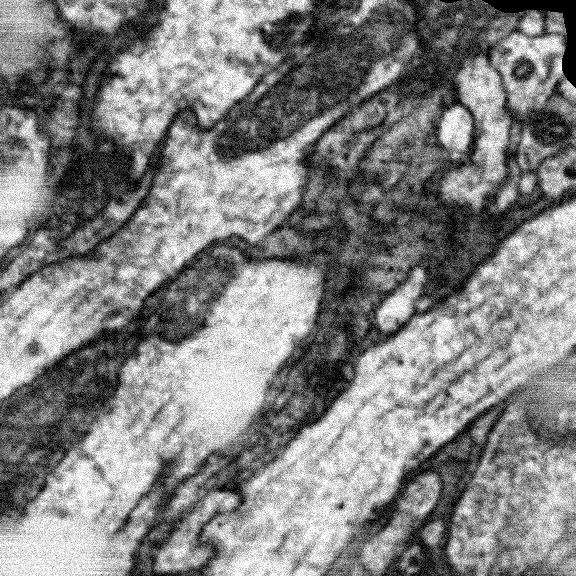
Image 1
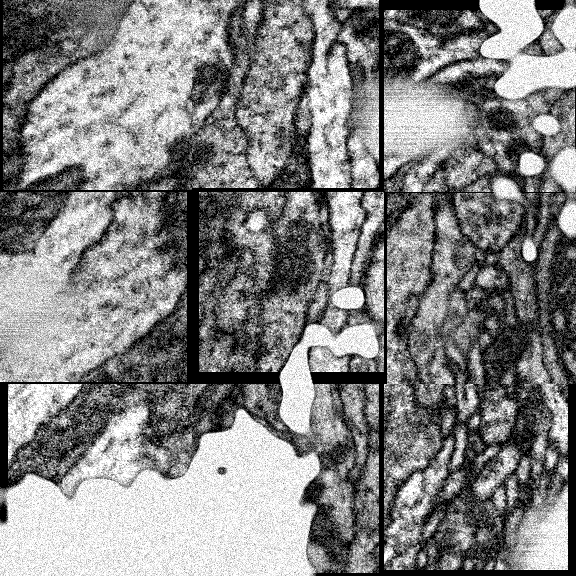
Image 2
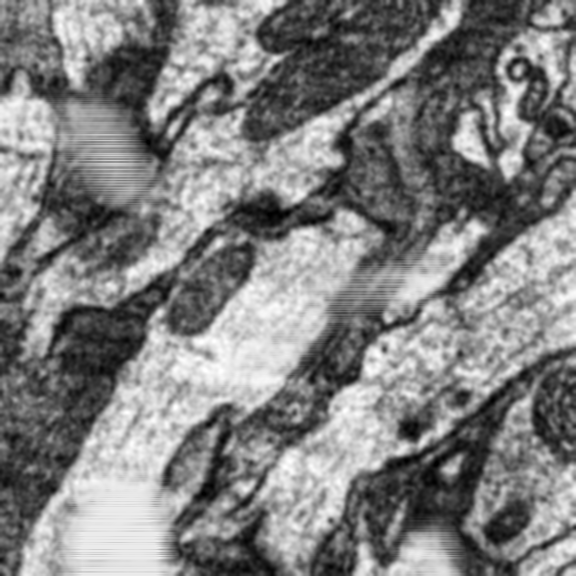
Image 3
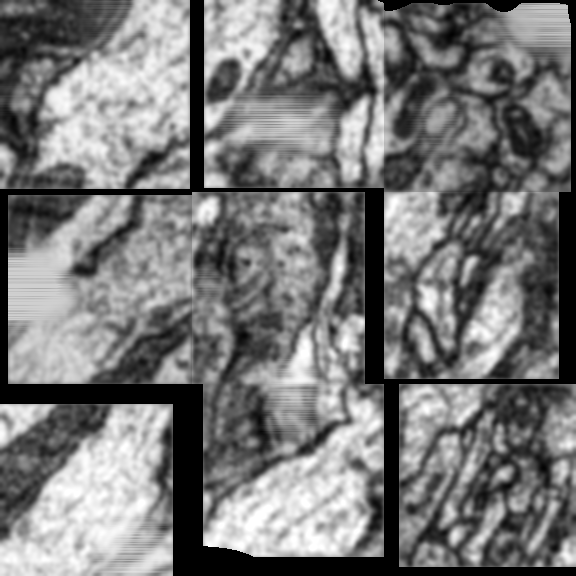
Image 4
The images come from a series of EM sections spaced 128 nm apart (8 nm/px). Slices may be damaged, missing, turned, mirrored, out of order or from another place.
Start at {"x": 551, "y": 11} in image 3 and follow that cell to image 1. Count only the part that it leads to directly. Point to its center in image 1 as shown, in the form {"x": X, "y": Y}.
{"x": 535, "y": 24}

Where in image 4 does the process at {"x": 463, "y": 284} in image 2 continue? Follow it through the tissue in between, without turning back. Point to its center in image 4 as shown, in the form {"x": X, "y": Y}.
{"x": 491, "y": 201}

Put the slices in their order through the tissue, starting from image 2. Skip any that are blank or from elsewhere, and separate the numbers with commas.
2, 4, 1, 3

